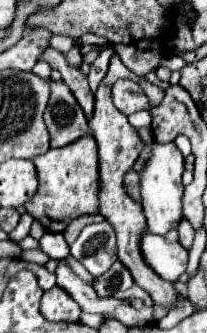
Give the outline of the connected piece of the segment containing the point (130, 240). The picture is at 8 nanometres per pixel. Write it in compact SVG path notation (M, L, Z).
M114 55L110 59L110 67L108 67L108 73L106 77L102 79L98 91L94 93L94 115L92 119L88 121L90 129L92 129L92 135L98 143L98 155L100 155L100 183L102 183L102 195L100 195L100 215L104 215L114 231L116 231L116 237L118 237L118 259L120 263L130 271L134 283L138 287L142 287L154 301L154 305L160 305L160 307L166 307L166 309L174 309L178 305L178 293L174 289L172 283L166 283L164 279L160 279L158 275L154 275L154 271L150 271L150 267L144 265L144 259L142 259L142 253L138 253L138 239L142 237L142 231L146 231L146 219L142 215L142 207L138 201L134 201L128 193L126 193L126 187L124 187L124 175L132 169L134 161L138 159L144 143L142 139L138 137L138 131L128 123L128 117L124 113L120 113L114 103L112 103L112 95L110 95L110 89L112 85L118 81L118 79L132 79L136 81L144 93L148 95L148 99L152 103L160 103L162 101L162 95L164 95L164 89L148 83L144 77L138 77L134 75L130 69L124 67L124 63L120 61L118 55Z

